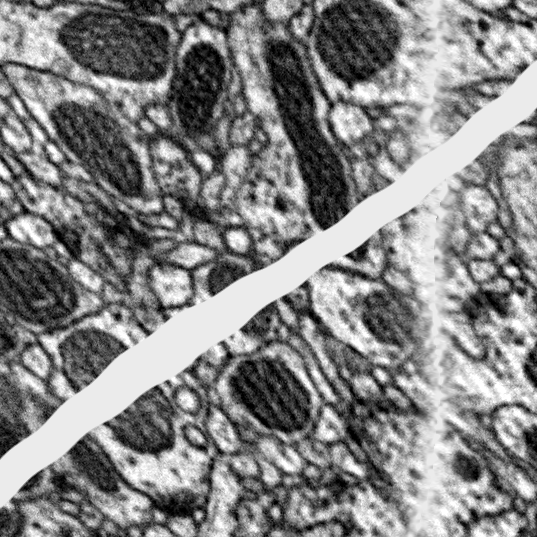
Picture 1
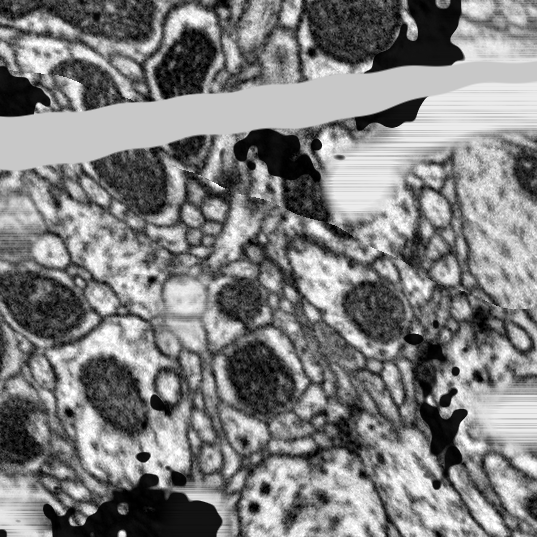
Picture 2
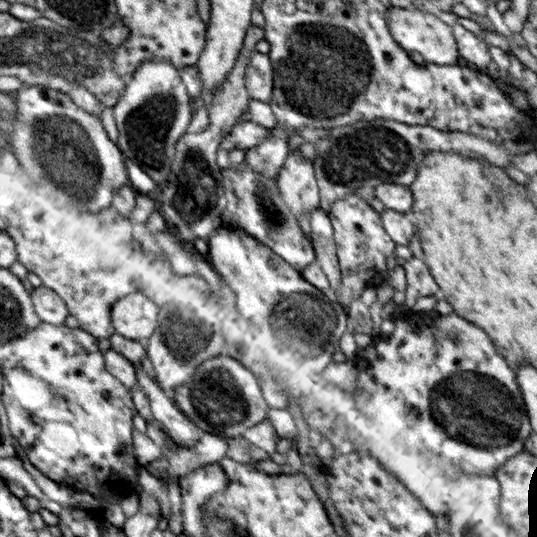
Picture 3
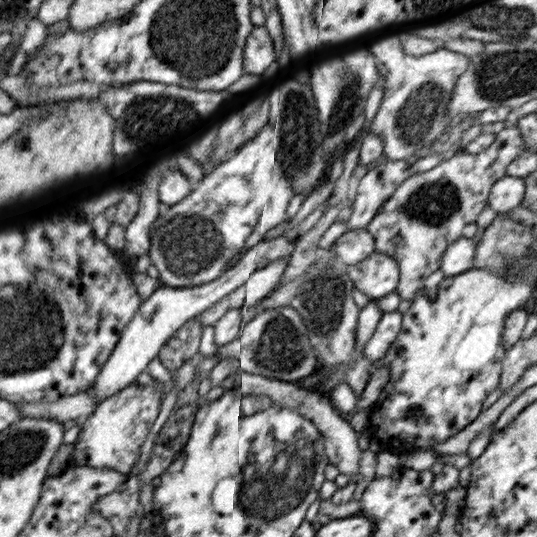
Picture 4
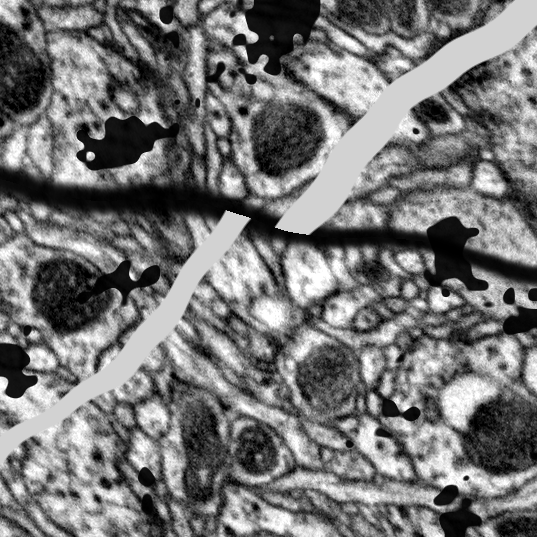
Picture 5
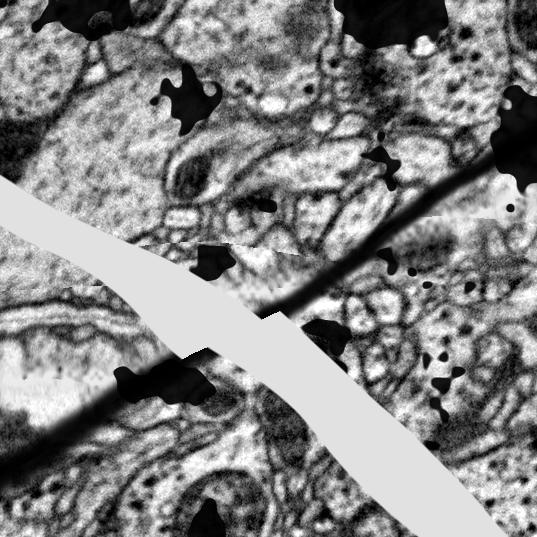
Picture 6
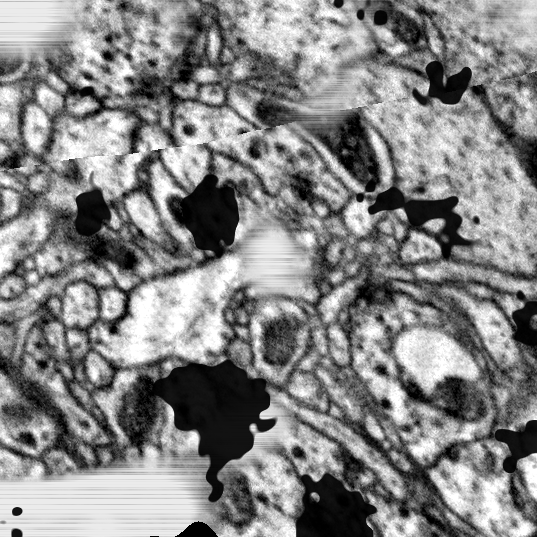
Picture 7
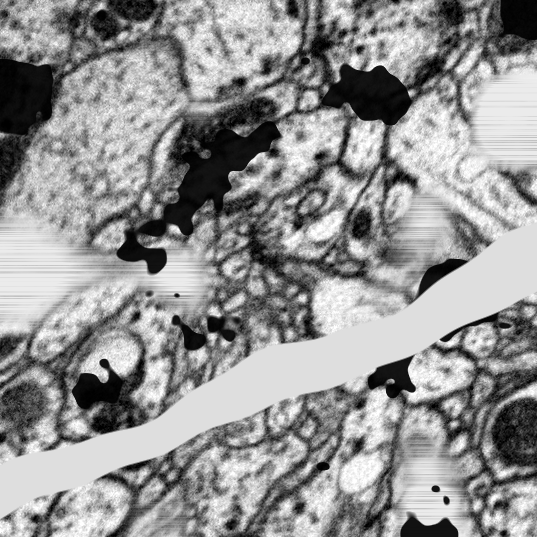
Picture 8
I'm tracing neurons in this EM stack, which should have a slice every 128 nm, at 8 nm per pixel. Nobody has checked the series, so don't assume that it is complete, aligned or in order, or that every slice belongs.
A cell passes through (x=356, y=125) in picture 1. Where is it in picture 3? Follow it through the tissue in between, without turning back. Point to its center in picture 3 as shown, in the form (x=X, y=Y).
(x=297, y=185)

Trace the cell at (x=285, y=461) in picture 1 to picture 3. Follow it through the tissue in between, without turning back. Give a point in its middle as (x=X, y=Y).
(x=186, y=434)

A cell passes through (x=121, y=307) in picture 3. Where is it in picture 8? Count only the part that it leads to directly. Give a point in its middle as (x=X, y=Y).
(x=478, y=342)

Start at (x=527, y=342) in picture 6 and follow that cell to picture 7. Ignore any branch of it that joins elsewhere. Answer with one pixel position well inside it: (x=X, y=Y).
(x=3, y=311)

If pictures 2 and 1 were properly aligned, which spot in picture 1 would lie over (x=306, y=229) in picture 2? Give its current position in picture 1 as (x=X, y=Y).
(x=287, y=215)

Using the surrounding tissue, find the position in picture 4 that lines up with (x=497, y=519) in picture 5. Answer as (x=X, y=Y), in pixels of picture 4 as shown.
(x=43, y=421)

